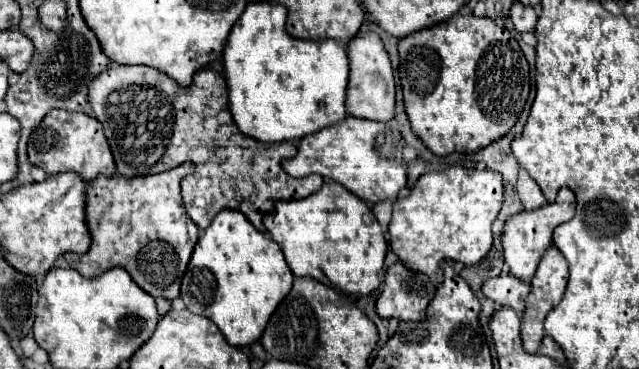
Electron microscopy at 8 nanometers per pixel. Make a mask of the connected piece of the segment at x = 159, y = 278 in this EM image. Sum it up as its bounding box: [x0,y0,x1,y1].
[64,161,198,301]

